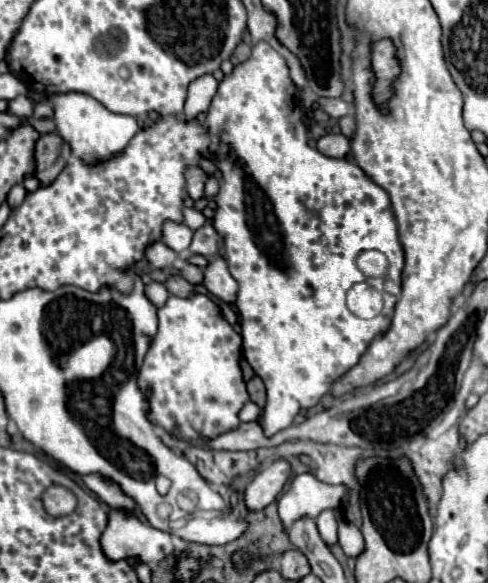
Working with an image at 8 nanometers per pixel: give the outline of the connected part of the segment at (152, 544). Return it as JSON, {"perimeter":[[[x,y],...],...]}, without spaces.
{"perimeter":[[[112,509],[108,513],[108,525],[100,537],[100,545],[104,555],[110,561],[122,561],[128,557],[138,557],[142,563],[160,563],[166,555],[172,553],[172,537],[166,531],[154,529],[152,525],[140,521],[134,513],[128,513],[124,509]]]}

